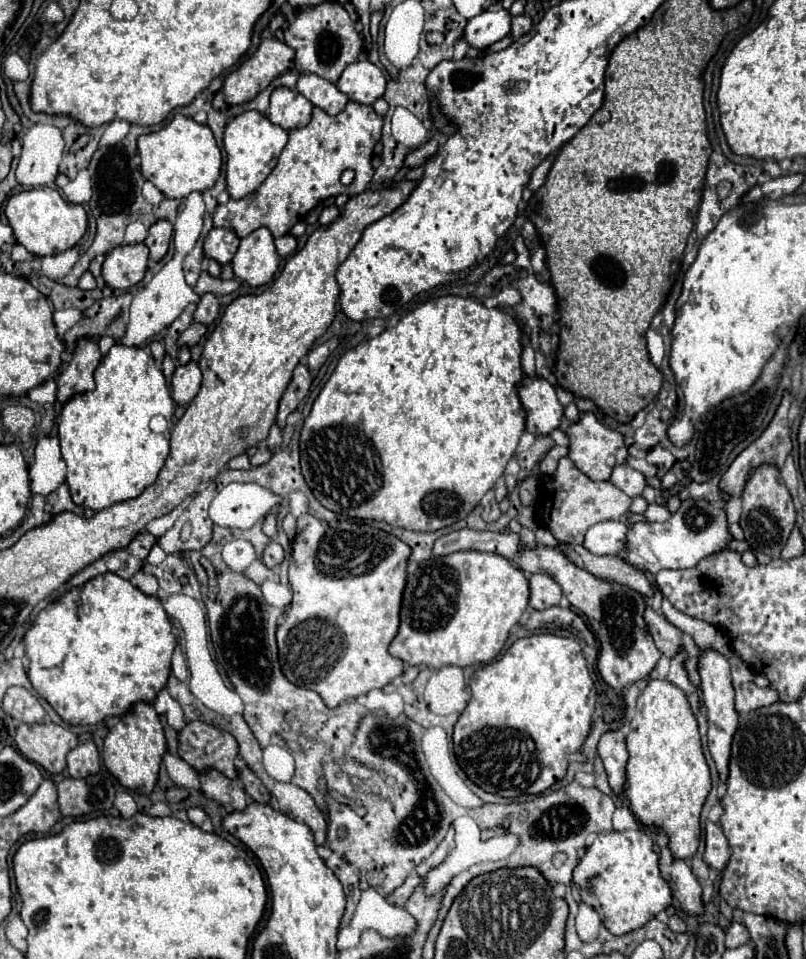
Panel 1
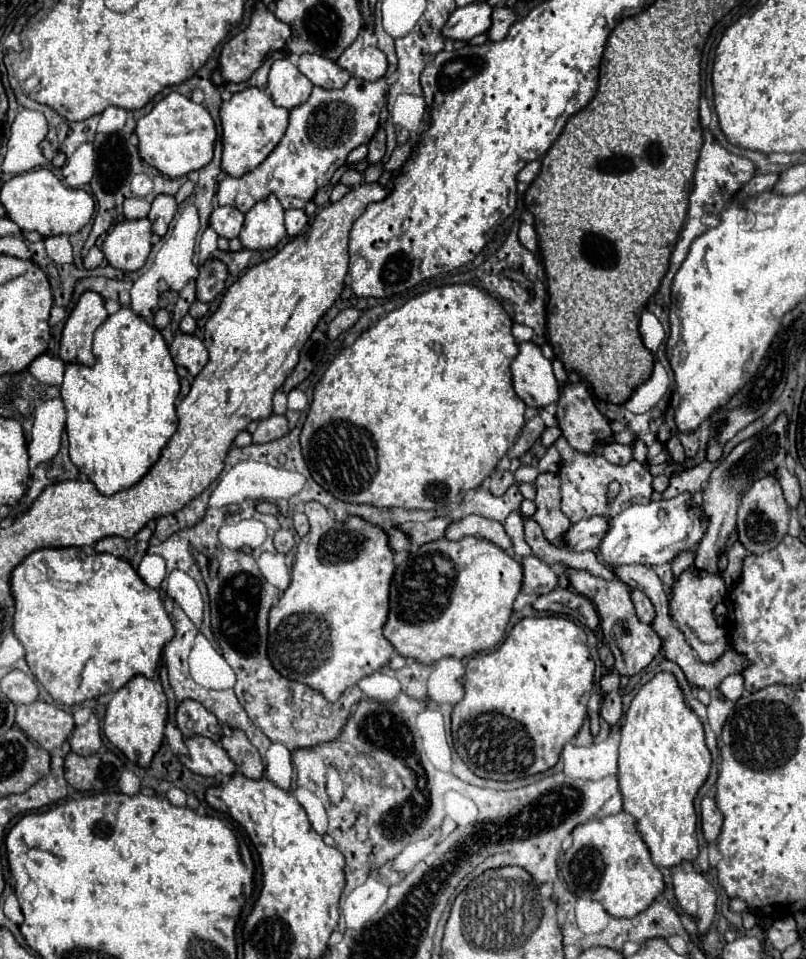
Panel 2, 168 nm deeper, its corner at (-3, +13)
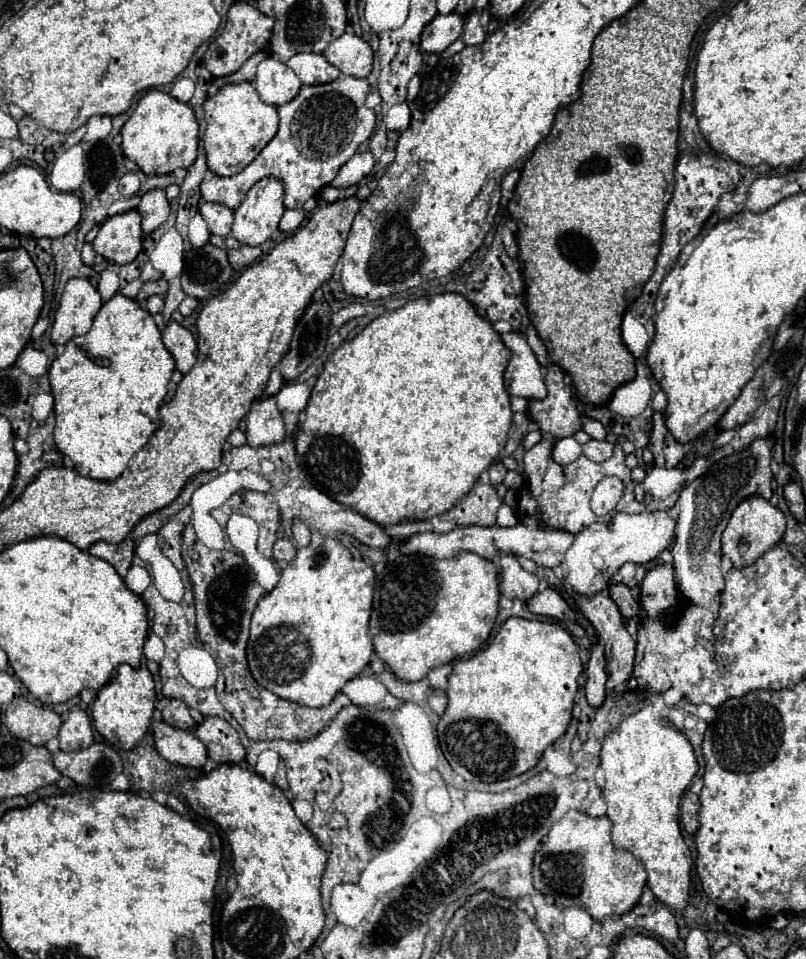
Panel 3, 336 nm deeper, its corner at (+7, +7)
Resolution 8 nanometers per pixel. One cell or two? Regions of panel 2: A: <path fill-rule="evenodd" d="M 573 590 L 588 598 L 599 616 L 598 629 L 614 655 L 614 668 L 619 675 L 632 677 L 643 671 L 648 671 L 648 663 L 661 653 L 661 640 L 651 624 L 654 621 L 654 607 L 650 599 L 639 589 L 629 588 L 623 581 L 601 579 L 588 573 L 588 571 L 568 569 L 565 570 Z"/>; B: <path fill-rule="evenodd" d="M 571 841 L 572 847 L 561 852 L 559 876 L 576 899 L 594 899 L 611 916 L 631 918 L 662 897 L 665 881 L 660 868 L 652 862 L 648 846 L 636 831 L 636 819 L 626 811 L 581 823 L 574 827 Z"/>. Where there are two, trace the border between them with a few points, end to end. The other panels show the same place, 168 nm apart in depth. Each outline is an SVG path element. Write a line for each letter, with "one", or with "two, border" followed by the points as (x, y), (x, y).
A: two, border (630, 589), (629, 596), (635, 614), (642, 622), (650, 624)
B: one

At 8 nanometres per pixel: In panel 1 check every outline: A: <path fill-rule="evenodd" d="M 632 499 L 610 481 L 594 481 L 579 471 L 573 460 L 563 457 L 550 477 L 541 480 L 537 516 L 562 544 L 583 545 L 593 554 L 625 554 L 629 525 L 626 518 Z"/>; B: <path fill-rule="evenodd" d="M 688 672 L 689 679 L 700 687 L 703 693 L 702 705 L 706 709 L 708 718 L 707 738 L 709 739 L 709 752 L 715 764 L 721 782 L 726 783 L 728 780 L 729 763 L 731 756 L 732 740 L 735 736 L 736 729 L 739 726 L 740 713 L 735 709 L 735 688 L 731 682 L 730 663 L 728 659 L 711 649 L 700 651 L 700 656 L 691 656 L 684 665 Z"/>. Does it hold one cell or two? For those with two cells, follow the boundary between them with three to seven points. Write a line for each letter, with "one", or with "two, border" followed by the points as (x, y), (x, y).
A: two, border (625, 520), (606, 519), (594, 523), (586, 530), (583, 544)
B: two, border (699, 656), (698, 674), (701, 681), (700, 686)

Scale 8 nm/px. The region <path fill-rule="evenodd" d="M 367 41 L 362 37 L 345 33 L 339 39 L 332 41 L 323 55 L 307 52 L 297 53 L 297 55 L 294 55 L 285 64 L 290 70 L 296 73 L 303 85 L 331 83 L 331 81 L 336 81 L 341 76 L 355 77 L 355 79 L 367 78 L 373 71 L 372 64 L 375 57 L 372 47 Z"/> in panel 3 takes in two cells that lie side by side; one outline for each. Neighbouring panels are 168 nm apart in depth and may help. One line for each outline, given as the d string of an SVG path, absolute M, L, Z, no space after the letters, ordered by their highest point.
M345 33L328 45L323 53L328 64L341 71L341 76L367 78L373 71L374 53L368 40Z
M297 53L285 64L296 73L303 85L322 85L341 77L341 71L328 64L324 55L319 53Z

